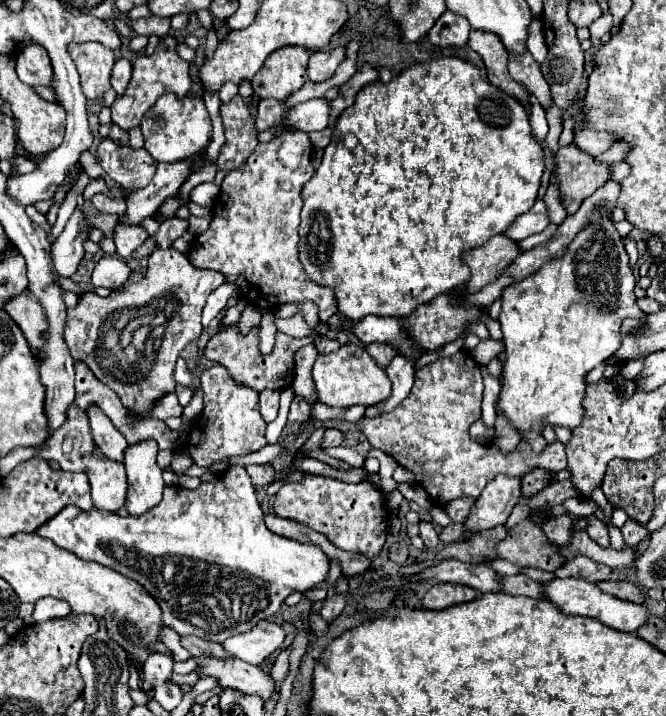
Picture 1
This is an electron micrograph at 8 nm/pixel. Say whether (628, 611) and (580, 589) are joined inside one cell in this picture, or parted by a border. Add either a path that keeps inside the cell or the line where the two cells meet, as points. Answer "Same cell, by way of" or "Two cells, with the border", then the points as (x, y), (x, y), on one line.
Same cell, by way of (604, 604)

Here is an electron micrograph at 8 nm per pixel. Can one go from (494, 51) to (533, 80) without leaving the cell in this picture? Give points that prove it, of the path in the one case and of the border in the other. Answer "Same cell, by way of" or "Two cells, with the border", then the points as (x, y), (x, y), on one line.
Two cells, with the border (509, 55), (508, 66), (510, 76), (517, 83), (524, 86), (525, 91), (529, 95)

